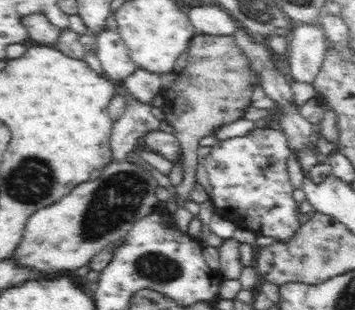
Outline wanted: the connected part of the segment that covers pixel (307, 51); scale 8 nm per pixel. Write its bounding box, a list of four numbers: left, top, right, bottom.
[287,24,327,82]

